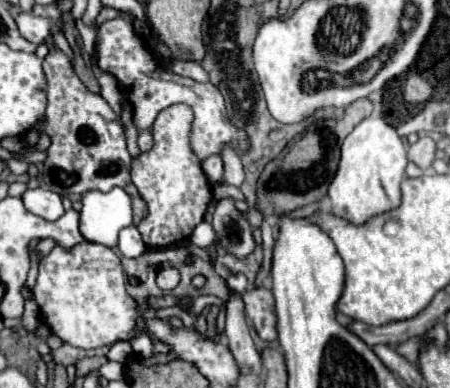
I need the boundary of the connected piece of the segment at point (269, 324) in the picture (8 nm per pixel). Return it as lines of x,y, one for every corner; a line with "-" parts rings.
247,288
243,292
243,302
247,318
253,322
261,340
277,340
277,318
275,318
275,298
267,288

